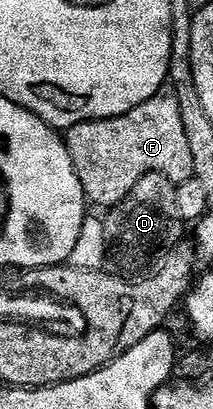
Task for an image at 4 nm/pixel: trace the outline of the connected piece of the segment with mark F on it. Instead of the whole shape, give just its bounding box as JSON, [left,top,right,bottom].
[65,86,195,210]

